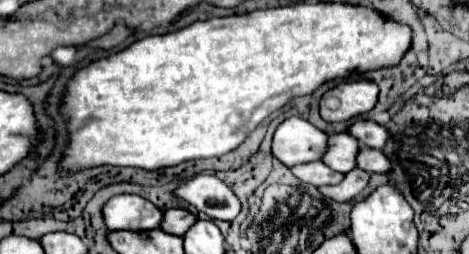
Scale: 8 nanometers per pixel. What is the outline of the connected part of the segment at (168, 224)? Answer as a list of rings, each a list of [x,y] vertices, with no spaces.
[[[169,208],[165,212],[165,218],[161,222],[161,228],[167,230],[169,234],[175,234],[175,236],[183,236],[193,224],[197,222],[197,216],[183,210],[183,208]]]

